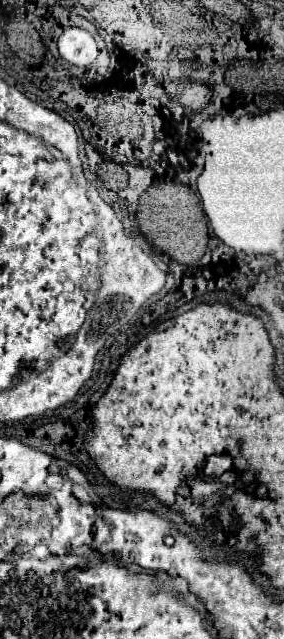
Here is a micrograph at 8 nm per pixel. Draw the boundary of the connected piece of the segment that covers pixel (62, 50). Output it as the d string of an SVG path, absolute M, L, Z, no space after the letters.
M79 27L65 29L57 41L58 52L71 65L89 65L97 57L93 35Z

